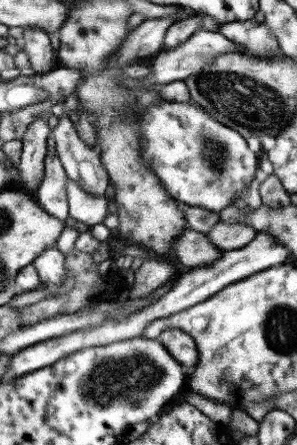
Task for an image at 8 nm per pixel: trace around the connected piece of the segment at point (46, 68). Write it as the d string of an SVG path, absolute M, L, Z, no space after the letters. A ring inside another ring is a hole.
M40 26L24 28L23 44L29 54L30 64L35 73L48 74L60 68L57 52L51 42L51 37Z

